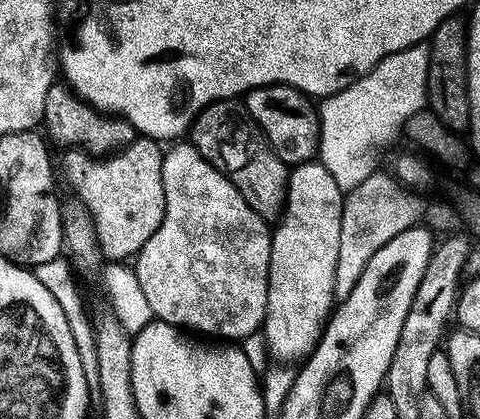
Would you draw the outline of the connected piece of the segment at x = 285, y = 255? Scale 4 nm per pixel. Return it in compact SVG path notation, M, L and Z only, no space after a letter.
M318 160L298 163L287 175L287 200L283 203L283 213L277 222L279 227L271 230L267 311L261 327L261 335L267 341L272 356L280 358L283 361L280 363L291 364L287 362L294 358L306 359L323 335L323 328L336 305L335 253L341 248L344 197L345 191Z

